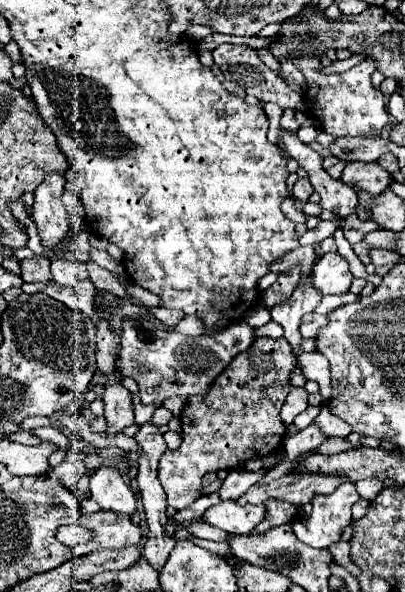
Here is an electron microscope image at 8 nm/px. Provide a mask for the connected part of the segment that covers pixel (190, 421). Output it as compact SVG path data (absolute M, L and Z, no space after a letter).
M259 337L227 365L205 397L189 399L189 405L185 405L181 413L183 443L175 451L167 449L159 459L159 481L171 507L183 509L199 499L205 473L239 469L245 461L283 447L285 425L279 417L279 409L291 391L289 373L295 367L295 361L285 337Z

